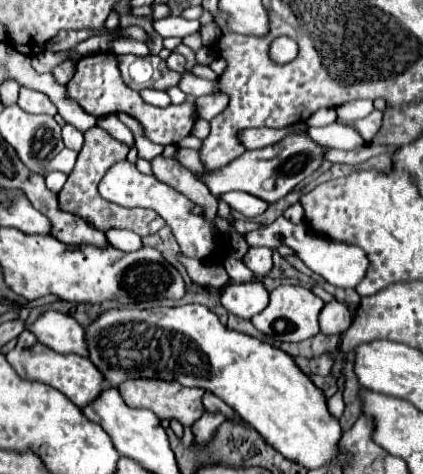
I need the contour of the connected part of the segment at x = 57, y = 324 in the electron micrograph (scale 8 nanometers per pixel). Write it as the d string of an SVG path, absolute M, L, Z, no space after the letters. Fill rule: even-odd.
M46 310L30 326L26 326L26 330L30 330L38 342L54 352L86 356L84 328L68 314Z

